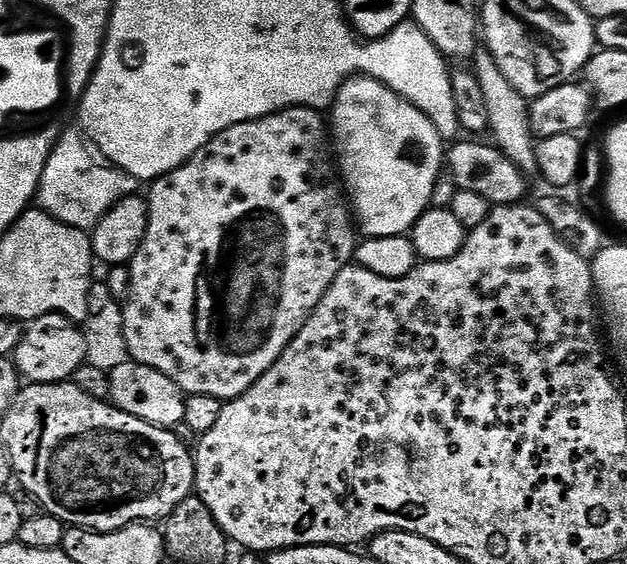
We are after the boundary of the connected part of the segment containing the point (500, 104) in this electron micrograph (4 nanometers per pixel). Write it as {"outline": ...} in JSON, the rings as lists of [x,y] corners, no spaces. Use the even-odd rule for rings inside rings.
{"outline":[[[485,46],[480,47],[473,57],[475,64],[475,80],[479,83],[479,92],[483,95],[483,108],[487,111],[487,124],[495,135],[494,143],[506,159],[511,160],[516,168],[524,174],[534,173],[535,146],[537,137],[531,131],[531,110],[528,97],[523,96],[511,85],[509,78],[501,74],[501,66],[493,58],[493,54]]]}

